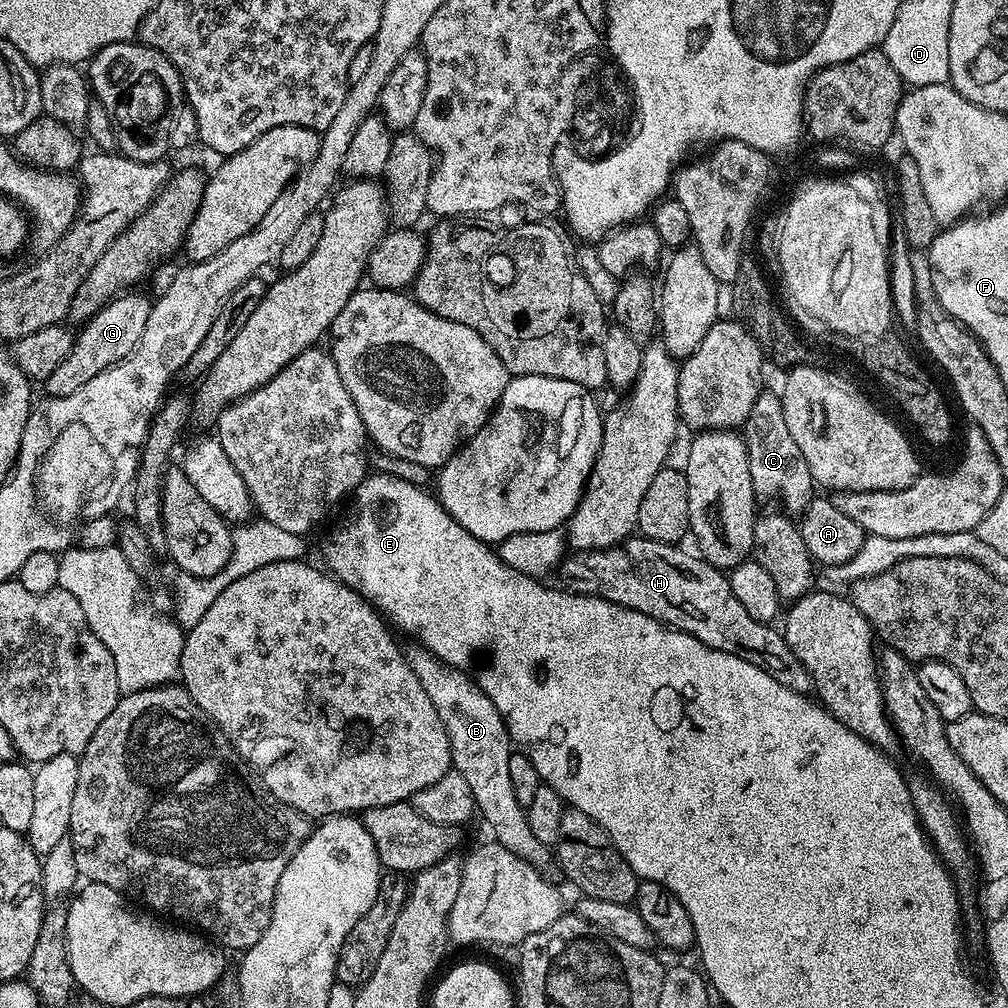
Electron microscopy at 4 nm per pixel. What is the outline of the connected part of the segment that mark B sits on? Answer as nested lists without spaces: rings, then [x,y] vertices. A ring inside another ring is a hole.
[[[423,646],[415,647],[407,649],[408,664],[429,695],[430,702],[434,702],[434,710],[438,710],[442,726],[446,726],[452,751],[452,768],[462,774],[466,782],[470,782],[477,813],[481,817],[484,815],[485,822],[492,827],[496,835],[493,836],[495,843],[506,846],[523,860],[529,860],[535,868],[547,869],[547,864],[553,863],[554,856],[549,845],[534,838],[525,805],[520,804],[516,797],[514,745],[502,714],[498,714],[498,706],[494,706],[491,698],[477,686],[469,673],[443,663]]]

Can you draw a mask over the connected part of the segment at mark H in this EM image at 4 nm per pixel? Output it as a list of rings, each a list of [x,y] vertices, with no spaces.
[[[633,535],[615,548],[598,548],[591,552],[573,551],[559,565],[558,573],[565,580],[573,592],[580,592],[583,596],[601,596],[604,600],[614,602],[623,608],[638,610],[650,618],[660,620],[679,632],[690,634],[698,638],[698,642],[706,642],[714,650],[722,650],[726,654],[734,654],[738,658],[746,658],[746,662],[754,662],[754,666],[762,666],[782,686],[790,686],[790,690],[805,694],[813,691],[812,679],[798,662],[794,650],[784,640],[783,631],[777,630],[772,624],[763,624],[750,618],[749,612],[742,607],[742,602],[734,598],[734,590],[730,590],[728,576],[721,569],[712,564],[707,564],[699,555],[691,556],[683,552],[683,547],[675,544],[663,544],[657,540],[647,540],[645,536]]]

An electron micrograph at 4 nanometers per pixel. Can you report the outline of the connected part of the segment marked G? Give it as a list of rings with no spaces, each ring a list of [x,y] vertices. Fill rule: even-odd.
[[[129,290],[115,296],[109,304],[104,305],[98,314],[94,314],[83,325],[84,328],[75,337],[70,354],[62,361],[62,366],[50,374],[46,382],[48,396],[65,396],[74,394],[81,386],[86,386],[90,378],[98,378],[110,366],[122,362],[138,346],[138,338],[142,338],[142,330],[146,330],[146,318],[150,318],[153,306],[151,299],[139,296],[139,291]]]

